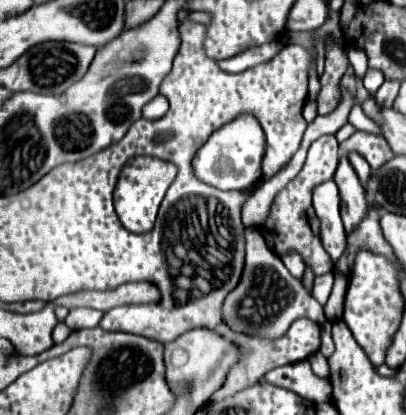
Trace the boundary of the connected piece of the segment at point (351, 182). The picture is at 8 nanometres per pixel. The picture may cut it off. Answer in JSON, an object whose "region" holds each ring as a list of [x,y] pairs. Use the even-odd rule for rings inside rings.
{"region":[[[341,157],[333,181],[341,197],[341,219],[343,219],[345,231],[349,233],[353,227],[357,227],[357,223],[363,219],[367,211],[365,189],[347,157]]]}

